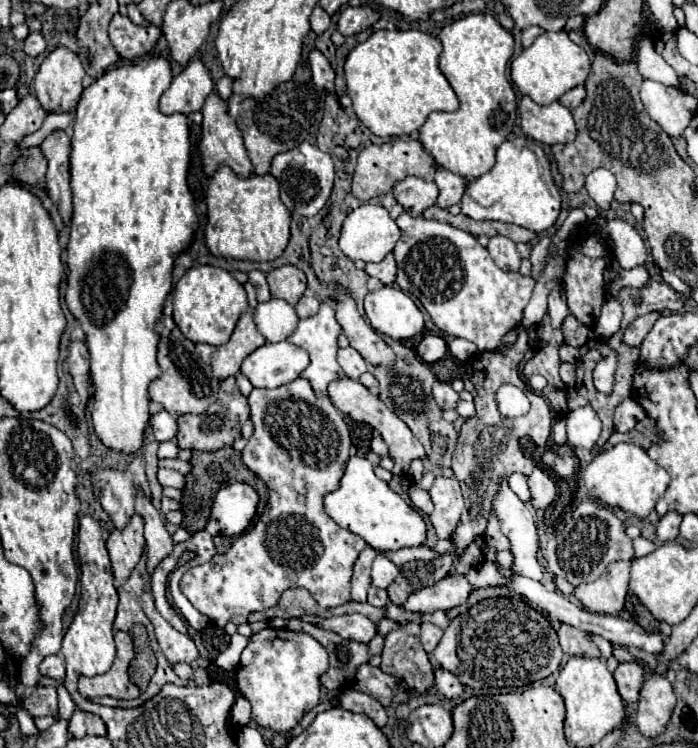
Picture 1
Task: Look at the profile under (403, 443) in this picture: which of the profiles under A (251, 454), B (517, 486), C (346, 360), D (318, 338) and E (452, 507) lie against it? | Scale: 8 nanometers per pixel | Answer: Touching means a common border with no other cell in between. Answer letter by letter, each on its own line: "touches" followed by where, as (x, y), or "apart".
A: touches (335, 406)
B: apart
C: touches (351, 378)
D: touches (330, 383)
E: apart

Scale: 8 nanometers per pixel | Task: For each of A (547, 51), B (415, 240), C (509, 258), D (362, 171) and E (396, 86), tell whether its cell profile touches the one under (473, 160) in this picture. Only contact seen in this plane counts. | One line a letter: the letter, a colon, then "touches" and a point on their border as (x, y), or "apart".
A: touches (510, 76)
B: apart
C: apart
D: touches (427, 152)
E: touches (449, 84)

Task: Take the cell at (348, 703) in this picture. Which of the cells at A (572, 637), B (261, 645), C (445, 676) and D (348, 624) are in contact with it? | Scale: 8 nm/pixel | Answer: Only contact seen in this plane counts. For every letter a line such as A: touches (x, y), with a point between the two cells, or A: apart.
A: apart
B: touches (300, 720)
C: apart
D: apart

